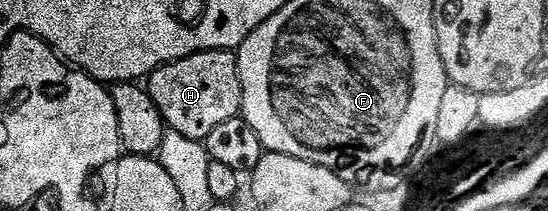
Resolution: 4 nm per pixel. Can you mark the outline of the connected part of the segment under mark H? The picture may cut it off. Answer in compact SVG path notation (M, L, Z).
M204 50L198 54L168 62L166 66L160 66L149 75L147 89L151 100L155 100L155 108L159 108L166 127L179 132L182 136L187 136L189 140L204 143L205 138L211 136L211 132L219 124L224 124L227 120L241 114L241 81L237 55L227 50Z

